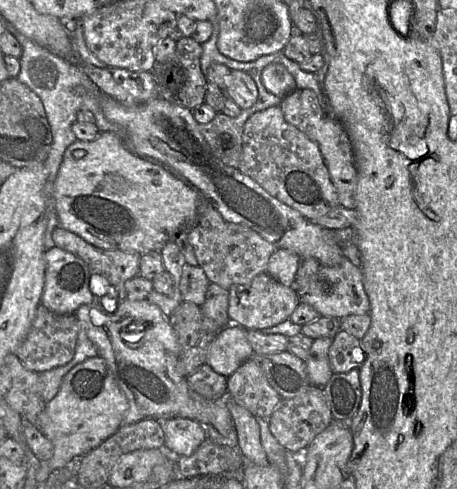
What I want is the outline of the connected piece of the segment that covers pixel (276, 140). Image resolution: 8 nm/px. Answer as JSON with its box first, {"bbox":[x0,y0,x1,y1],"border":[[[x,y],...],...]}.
{"bbox":[238,105,340,220],"border":[[[280,105],[258,111],[246,121],[238,168],[270,195],[308,220],[318,219],[340,205],[318,146],[285,120]]]}

